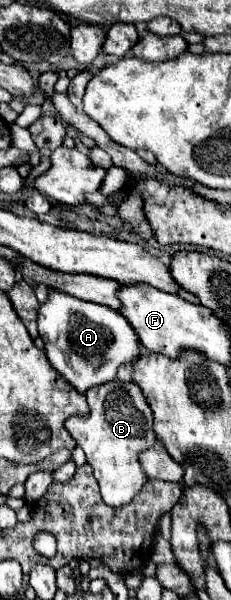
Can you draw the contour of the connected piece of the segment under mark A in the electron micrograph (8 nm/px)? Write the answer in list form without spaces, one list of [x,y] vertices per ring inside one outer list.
[[[50,290],[48,302],[38,310],[38,330],[48,362],[80,394],[114,380],[120,364],[132,364],[140,356],[140,340],[126,318],[112,308],[84,302],[62,292]]]

